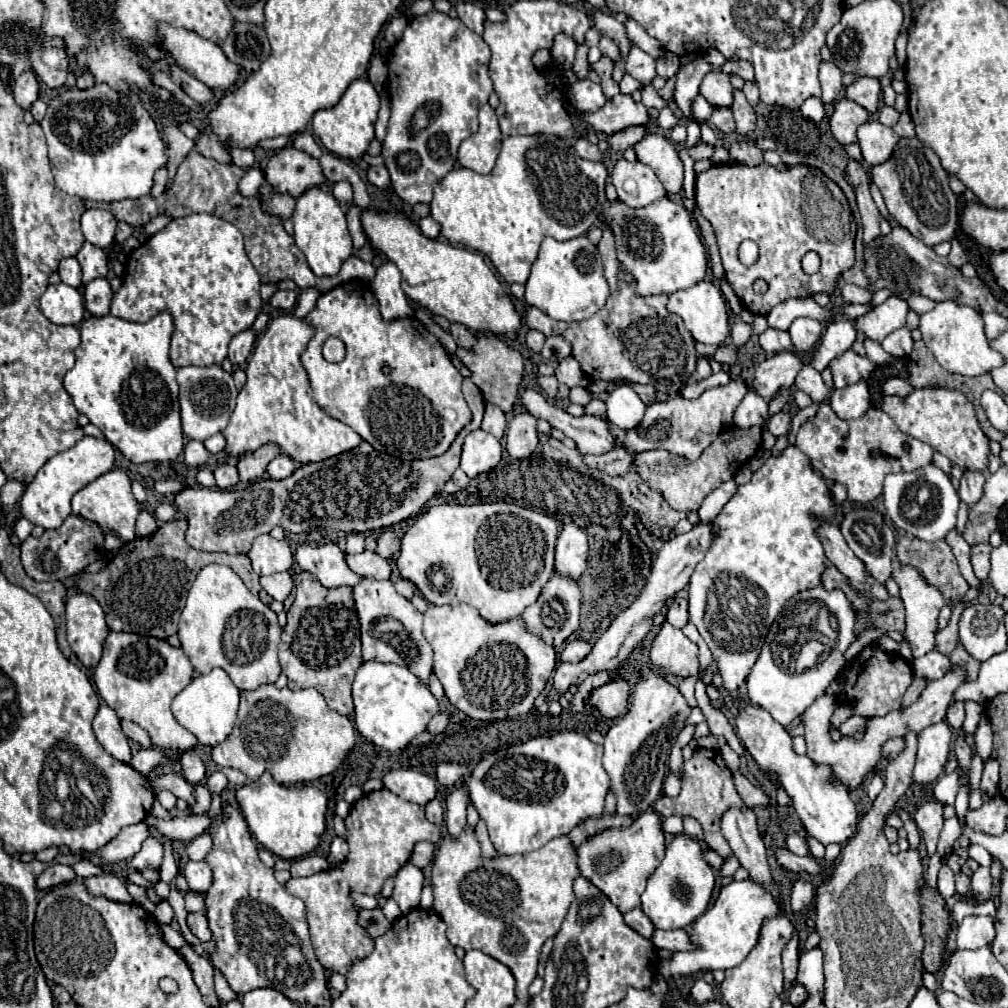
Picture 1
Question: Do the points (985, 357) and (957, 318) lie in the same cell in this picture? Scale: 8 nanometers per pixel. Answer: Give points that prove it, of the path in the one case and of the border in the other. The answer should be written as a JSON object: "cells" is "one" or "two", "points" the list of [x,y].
{"cells":"one","points":[[967,339]]}

